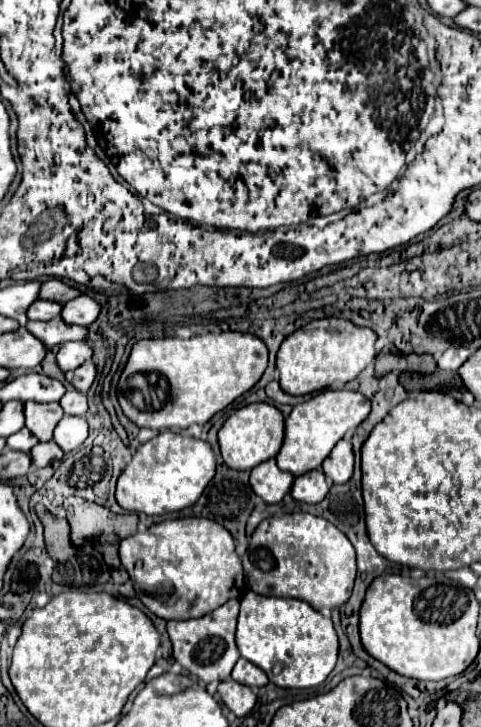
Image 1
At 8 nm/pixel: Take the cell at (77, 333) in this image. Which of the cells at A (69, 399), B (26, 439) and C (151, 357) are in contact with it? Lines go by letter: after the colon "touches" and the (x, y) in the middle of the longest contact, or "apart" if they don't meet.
A: apart
B: apart
C: apart

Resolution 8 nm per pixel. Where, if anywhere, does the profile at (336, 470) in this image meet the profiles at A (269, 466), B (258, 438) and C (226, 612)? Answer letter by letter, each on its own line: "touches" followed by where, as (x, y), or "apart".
A: apart
B: apart
C: apart

